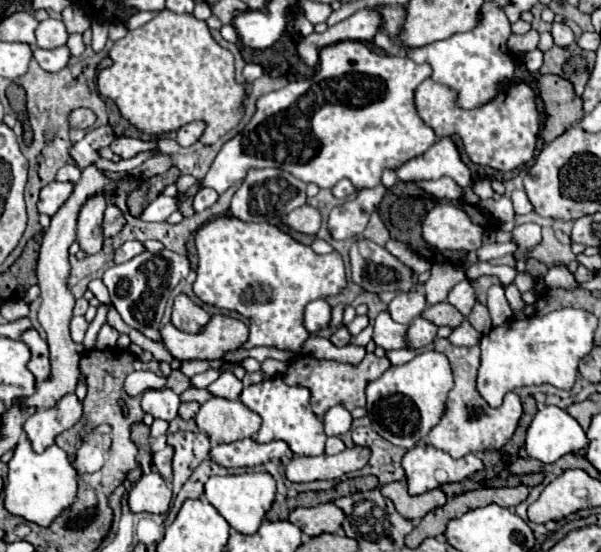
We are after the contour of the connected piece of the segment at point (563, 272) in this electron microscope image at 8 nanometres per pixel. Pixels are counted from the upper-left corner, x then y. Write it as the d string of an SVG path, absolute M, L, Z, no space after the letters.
M552 266L548 274L544 276L546 288L564 288L564 290L576 290L578 282L574 274L566 266Z

